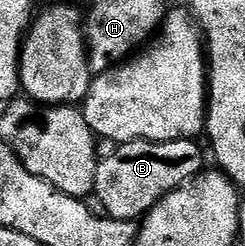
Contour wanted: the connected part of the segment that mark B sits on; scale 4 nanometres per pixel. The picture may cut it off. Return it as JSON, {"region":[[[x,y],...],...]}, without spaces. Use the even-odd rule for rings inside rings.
{"region":[[[179,138],[173,142],[133,140],[117,145],[114,156],[99,159],[94,184],[98,200],[106,207],[107,217],[123,222],[136,222],[195,174],[205,169],[204,154],[199,141]]]}

